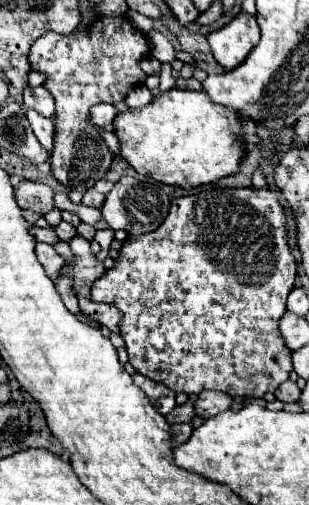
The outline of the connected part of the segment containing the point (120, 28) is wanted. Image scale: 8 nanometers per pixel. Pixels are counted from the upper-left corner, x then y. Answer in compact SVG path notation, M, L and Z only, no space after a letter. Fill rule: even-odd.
M97 17L87 33L49 33L33 43L29 55L31 69L47 75L43 87L51 91L57 105L57 133L51 153L53 177L67 189L85 193L107 173L113 155L95 131L95 125L87 119L87 111L97 103L119 103L131 87L143 83L147 75L141 71L139 61L148 55L147 37L139 37L139 31L125 17Z

